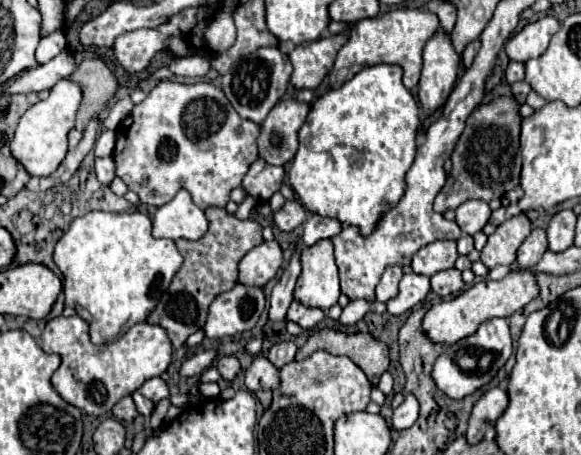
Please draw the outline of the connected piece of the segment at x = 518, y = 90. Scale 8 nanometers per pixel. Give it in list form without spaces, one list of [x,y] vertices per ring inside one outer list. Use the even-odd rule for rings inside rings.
[[[518,81],[518,83],[512,83],[512,95],[518,103],[524,103],[526,101],[526,95],[530,93],[530,85],[526,81]]]

